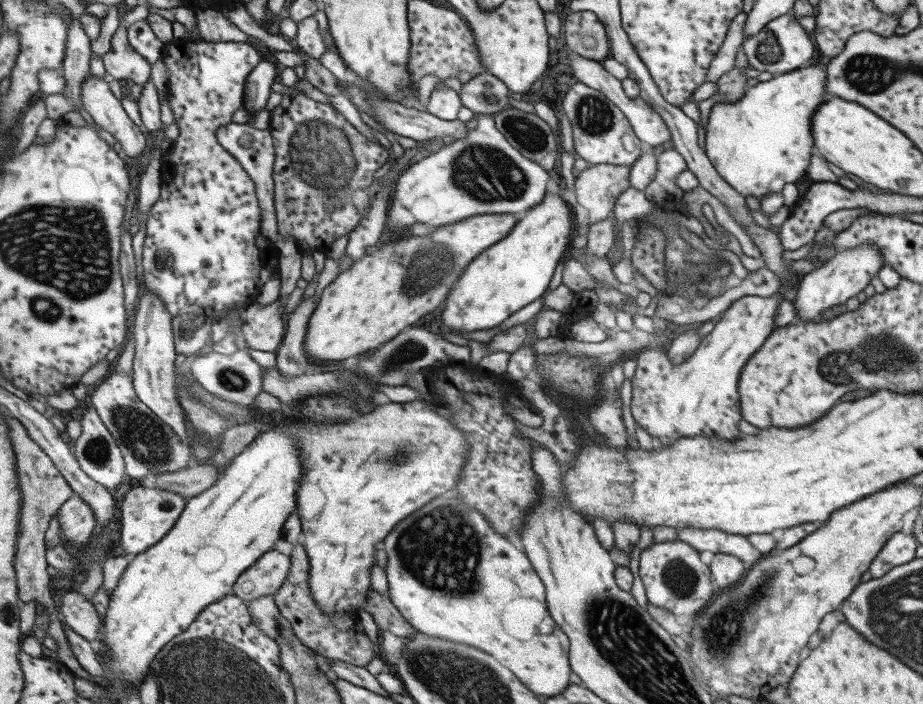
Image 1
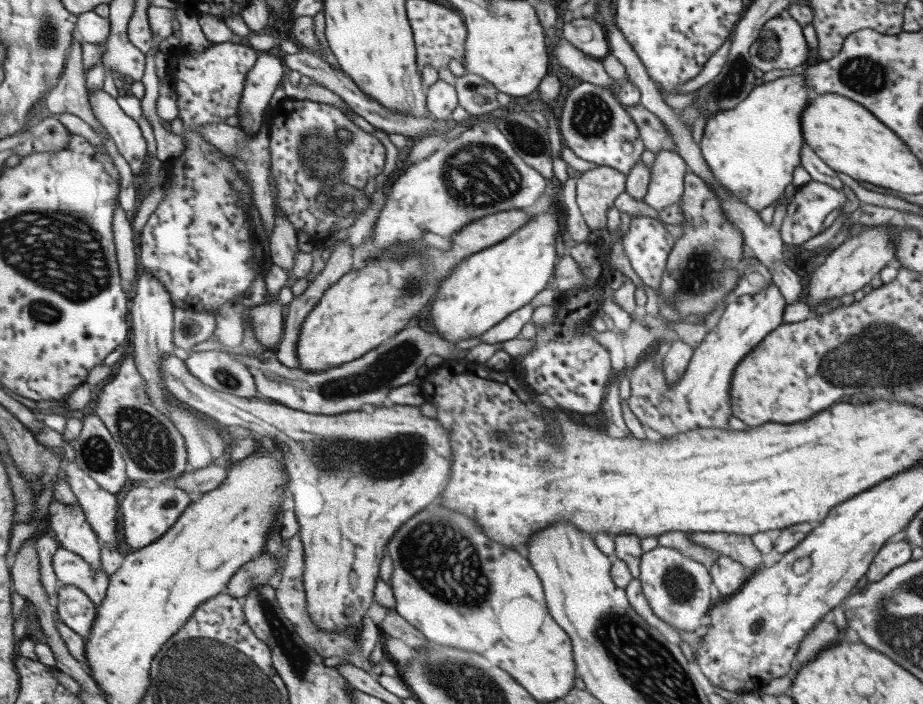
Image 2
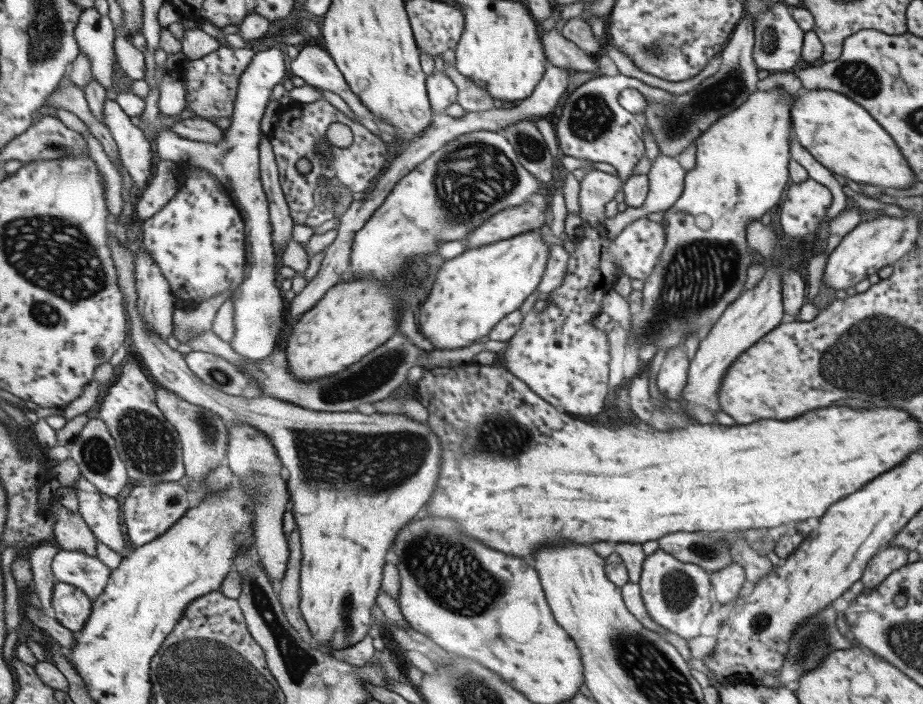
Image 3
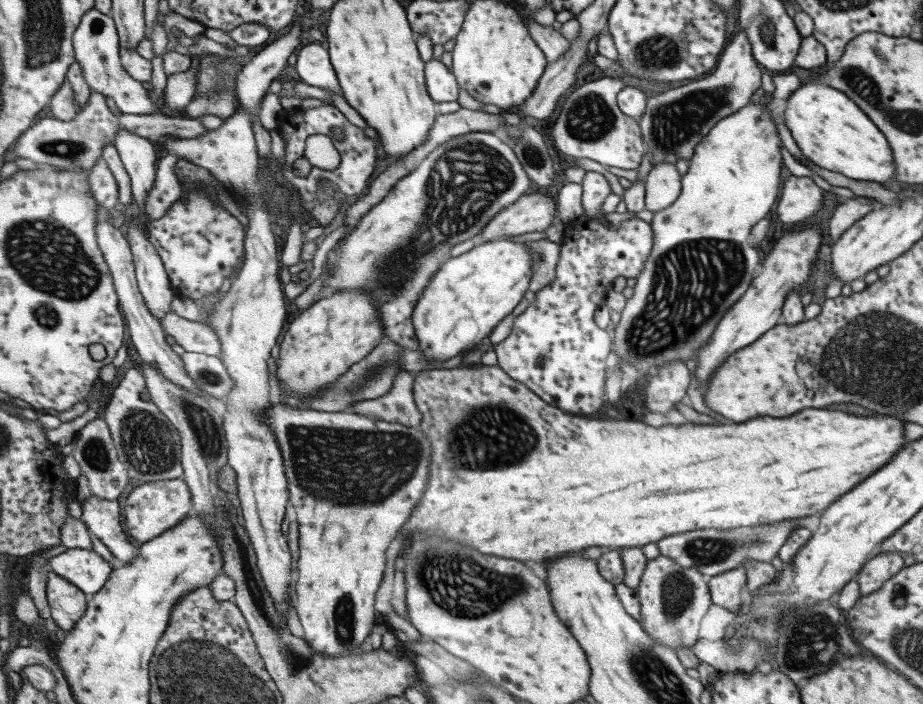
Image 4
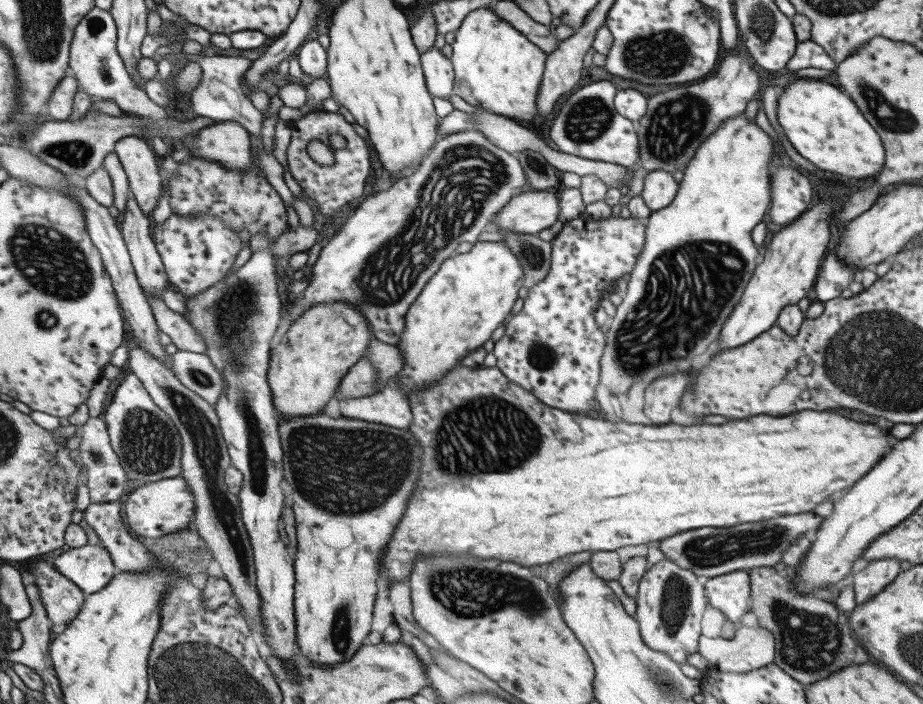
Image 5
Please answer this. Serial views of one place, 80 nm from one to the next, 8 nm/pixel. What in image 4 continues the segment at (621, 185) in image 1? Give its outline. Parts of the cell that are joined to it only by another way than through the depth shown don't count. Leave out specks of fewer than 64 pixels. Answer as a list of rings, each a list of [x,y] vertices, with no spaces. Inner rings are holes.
[[[585,172],[580,186],[582,188],[580,203],[584,214],[602,219],[601,204],[603,204],[605,197],[611,193],[611,188],[609,188],[604,176],[597,174],[597,172]]]

